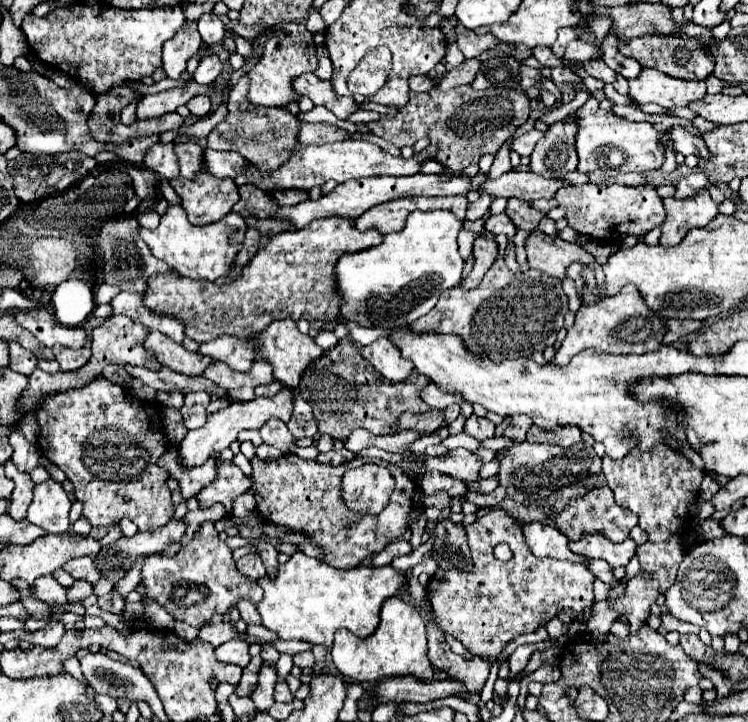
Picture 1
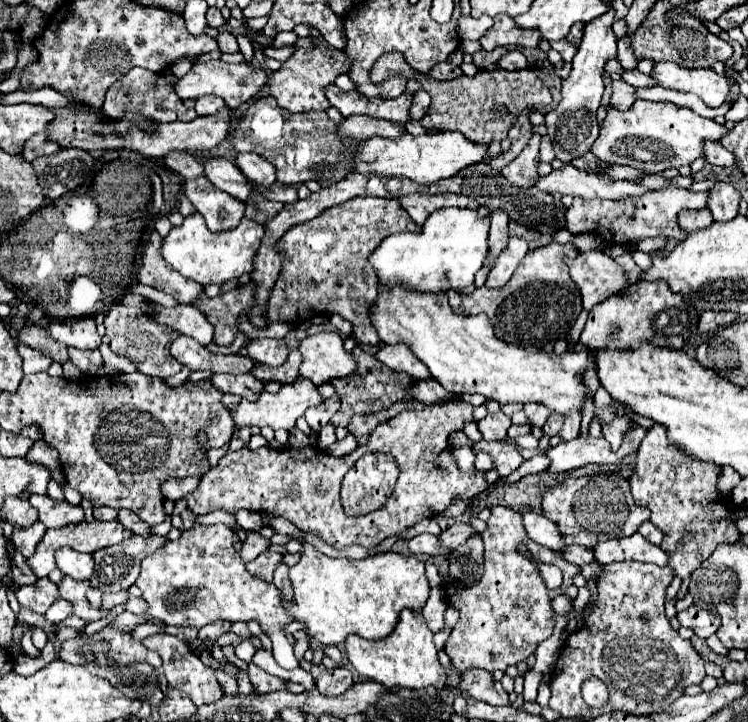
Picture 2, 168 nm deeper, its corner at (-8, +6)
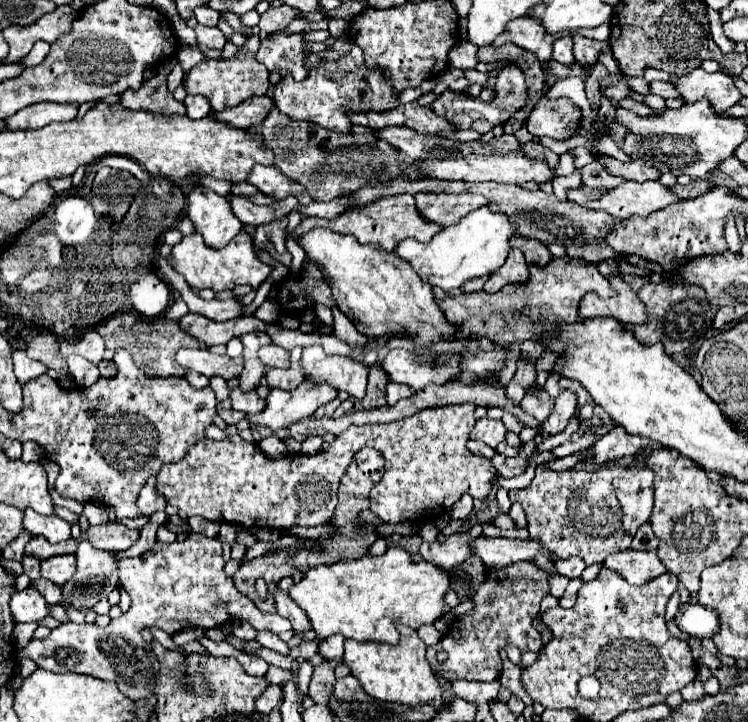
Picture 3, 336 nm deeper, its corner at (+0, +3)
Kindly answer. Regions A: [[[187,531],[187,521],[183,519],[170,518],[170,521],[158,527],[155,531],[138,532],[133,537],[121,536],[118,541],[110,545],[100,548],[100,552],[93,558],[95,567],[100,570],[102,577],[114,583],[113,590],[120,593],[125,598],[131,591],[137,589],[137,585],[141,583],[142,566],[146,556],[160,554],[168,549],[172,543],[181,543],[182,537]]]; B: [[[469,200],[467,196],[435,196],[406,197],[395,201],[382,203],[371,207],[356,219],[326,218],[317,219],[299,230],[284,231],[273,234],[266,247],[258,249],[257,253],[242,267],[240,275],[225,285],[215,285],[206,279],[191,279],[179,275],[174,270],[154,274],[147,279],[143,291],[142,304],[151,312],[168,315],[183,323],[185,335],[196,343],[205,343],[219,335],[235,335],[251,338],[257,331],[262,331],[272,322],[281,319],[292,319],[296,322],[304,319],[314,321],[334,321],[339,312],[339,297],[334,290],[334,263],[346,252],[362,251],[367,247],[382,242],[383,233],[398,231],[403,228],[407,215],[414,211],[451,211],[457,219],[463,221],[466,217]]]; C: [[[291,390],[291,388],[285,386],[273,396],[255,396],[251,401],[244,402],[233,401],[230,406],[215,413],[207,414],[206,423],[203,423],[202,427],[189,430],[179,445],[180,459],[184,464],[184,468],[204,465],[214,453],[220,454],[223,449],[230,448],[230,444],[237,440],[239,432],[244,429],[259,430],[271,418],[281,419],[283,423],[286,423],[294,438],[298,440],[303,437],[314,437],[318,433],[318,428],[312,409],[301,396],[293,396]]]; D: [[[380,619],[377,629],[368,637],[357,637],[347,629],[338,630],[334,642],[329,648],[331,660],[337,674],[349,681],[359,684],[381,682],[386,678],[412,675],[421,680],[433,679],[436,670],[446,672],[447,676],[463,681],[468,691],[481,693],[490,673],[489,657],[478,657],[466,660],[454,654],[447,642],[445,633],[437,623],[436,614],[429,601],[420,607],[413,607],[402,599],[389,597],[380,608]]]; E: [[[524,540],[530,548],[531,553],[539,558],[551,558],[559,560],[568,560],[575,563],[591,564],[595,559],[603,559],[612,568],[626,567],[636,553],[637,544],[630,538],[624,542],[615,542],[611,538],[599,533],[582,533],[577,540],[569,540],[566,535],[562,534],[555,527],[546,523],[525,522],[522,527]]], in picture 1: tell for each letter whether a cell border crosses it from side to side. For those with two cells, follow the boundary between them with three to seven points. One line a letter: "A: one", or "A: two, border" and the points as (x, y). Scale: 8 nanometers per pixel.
A: two, border (145, 556), (140, 555), (115, 584)
B: two, border (353, 220), (353, 225), (360, 231), (376, 229), (382, 233)
C: two, border (293, 396), (291, 414), (287, 424)
D: two, border (416, 608), (425, 625), (428, 648), (427, 657), (435, 670)
E: two, border (568, 539), (566, 541), (567, 546), (573, 552), (588, 555), (593, 559)

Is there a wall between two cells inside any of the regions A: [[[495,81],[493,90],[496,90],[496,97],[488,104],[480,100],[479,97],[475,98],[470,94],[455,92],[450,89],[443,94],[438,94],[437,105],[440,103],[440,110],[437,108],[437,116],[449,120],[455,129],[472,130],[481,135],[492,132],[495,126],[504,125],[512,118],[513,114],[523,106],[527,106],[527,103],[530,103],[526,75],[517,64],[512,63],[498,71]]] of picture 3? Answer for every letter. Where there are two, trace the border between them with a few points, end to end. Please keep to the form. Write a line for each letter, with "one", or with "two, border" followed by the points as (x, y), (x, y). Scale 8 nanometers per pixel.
A: one

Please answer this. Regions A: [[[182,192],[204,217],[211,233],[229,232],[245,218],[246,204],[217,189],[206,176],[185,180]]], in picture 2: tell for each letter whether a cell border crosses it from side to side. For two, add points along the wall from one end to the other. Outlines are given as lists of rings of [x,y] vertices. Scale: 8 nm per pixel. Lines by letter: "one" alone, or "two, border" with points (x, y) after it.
A: one

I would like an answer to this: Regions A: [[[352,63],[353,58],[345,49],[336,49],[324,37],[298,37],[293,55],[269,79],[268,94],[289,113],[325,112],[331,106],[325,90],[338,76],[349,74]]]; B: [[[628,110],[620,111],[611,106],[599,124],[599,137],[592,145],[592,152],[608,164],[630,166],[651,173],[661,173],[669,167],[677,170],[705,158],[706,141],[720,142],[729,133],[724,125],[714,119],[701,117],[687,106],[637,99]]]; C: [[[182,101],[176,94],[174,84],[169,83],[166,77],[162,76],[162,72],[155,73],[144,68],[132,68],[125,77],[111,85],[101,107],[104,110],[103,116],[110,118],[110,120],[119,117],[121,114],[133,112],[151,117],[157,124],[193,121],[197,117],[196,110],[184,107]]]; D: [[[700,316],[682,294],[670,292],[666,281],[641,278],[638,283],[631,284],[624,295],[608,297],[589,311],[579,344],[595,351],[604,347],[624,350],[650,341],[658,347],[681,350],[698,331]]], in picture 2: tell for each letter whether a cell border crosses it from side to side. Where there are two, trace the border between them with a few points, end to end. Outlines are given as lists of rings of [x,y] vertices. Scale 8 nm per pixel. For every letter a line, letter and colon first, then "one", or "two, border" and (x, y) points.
A: one
B: one
C: one
D: one

